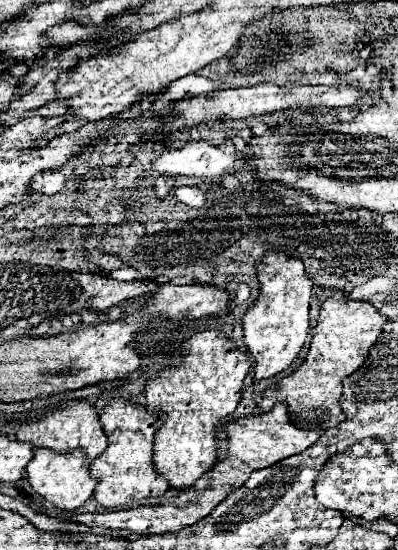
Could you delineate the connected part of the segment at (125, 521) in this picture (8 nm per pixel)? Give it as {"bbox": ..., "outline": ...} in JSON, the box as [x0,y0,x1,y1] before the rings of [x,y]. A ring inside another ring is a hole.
{"bbox":[70,402,320,534],"outline":[[[282,402],[274,404],[274,408],[268,414],[230,420],[224,424],[224,430],[230,440],[228,452],[222,454],[218,462],[210,470],[206,470],[190,488],[178,492],[176,496],[164,498],[162,504],[152,504],[152,506],[140,504],[138,508],[132,508],[132,510],[114,510],[114,512],[102,512],[102,514],[74,514],[70,520],[78,524],[86,524],[90,528],[102,526],[110,530],[128,530],[130,534],[178,532],[194,524],[198,518],[206,516],[206,512],[212,512],[234,488],[240,488],[242,482],[246,482],[254,470],[266,468],[268,464],[276,464],[292,454],[304,452],[320,436],[314,430],[294,428],[294,424],[290,424],[288,420],[288,408]]]}

